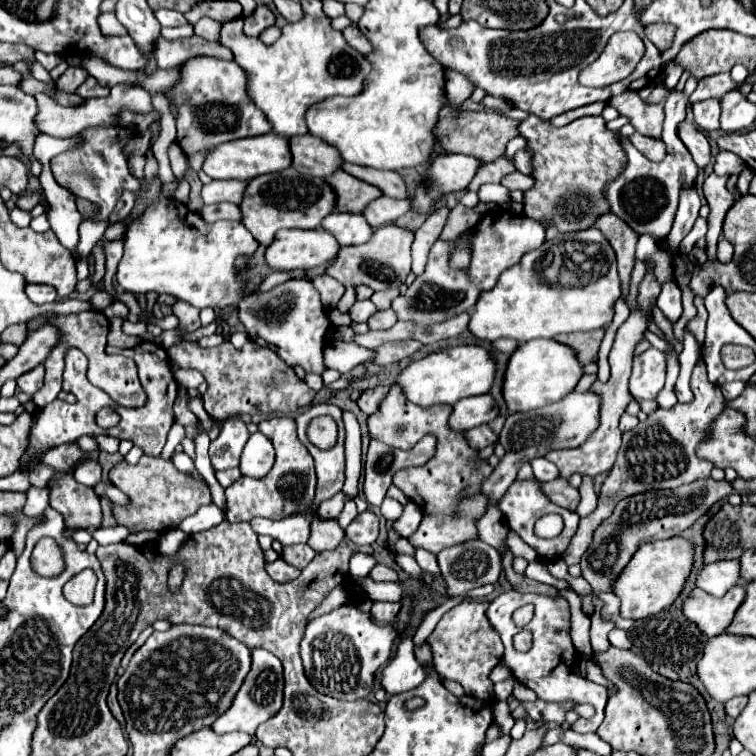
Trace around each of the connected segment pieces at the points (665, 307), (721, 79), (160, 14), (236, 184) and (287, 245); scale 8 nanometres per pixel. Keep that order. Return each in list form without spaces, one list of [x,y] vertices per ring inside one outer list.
[[[668,281],[668,283],[664,283],[662,285],[664,289],[662,289],[662,293],[658,295],[658,307],[660,307],[660,311],[672,321],[672,323],[676,323],[678,319],[680,319],[680,315],[682,315],[682,291],[680,291],[680,287],[676,285],[676,281]]]
[[[718,73],[712,77],[700,79],[696,91],[690,95],[690,103],[706,101],[706,99],[722,99],[724,93],[730,93],[732,89],[738,89],[740,83],[730,79],[730,73]]]
[[[160,9],[160,11],[154,11],[154,13],[156,13],[156,19],[160,21],[160,25],[164,25],[164,27],[178,27],[178,25],[186,25],[188,23],[184,19],[184,15],[178,13],[178,11]]]
[[[212,181],[208,185],[204,185],[202,189],[202,199],[204,203],[222,203],[222,201],[230,201],[234,205],[240,205],[244,191],[248,187],[248,181]]]
[[[280,229],[276,233],[274,243],[266,249],[266,263],[276,271],[290,271],[290,269],[312,269],[320,265],[330,265],[340,251],[338,241],[326,229]]]

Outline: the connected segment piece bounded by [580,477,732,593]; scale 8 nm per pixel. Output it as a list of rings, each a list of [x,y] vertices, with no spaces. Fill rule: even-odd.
[[[700,479],[692,481],[688,485],[682,485],[680,489],[658,489],[658,491],[644,491],[632,497],[622,499],[612,517],[608,517],[594,533],[592,545],[582,555],[580,567],[582,577],[592,585],[594,593],[612,591],[612,585],[616,577],[622,573],[622,569],[628,565],[632,555],[638,551],[642,543],[668,539],[674,535],[680,535],[684,529],[692,527],[708,509],[726,499],[732,493],[732,485],[726,481],[714,481],[714,479]]]

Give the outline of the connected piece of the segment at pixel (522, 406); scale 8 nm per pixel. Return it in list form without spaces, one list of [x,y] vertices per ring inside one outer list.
[[[536,339],[522,343],[510,357],[506,377],[504,377],[504,399],[512,413],[530,411],[554,401],[560,401],[572,393],[582,377],[584,369],[576,357],[576,351],[554,339]]]

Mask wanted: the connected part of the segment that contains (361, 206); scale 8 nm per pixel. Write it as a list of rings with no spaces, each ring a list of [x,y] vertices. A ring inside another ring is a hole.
[[[336,171],[326,181],[332,185],[332,189],[338,195],[338,199],[336,199],[338,211],[362,213],[370,201],[374,201],[376,197],[382,197],[380,189],[376,189],[374,185],[368,185],[344,171]]]

